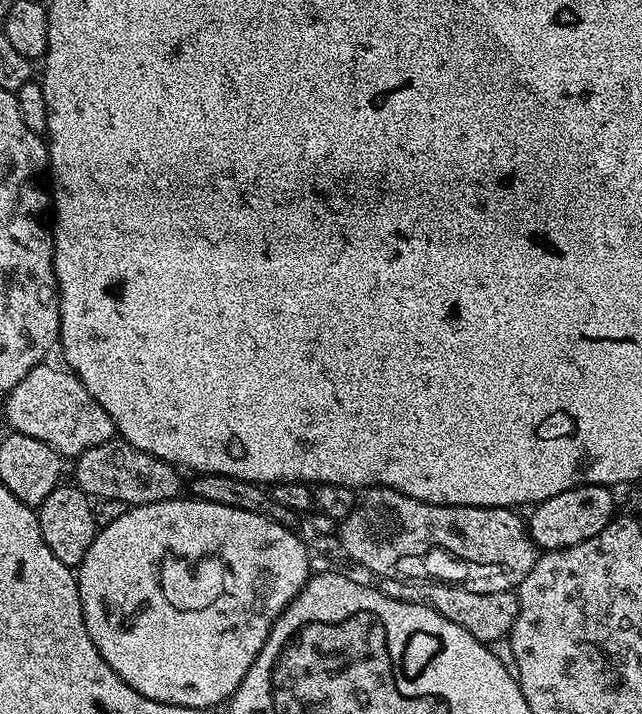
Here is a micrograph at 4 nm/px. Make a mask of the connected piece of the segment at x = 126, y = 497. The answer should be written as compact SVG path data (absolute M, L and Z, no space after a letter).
M119 438L102 442L102 446L90 446L90 450L75 457L74 464L76 487L96 500L117 499L127 506L153 504L179 500L183 493L180 491L186 488L186 480L180 477L183 475L175 464L168 464L154 454L146 454L146 450L138 450L138 446L130 446L130 442Z

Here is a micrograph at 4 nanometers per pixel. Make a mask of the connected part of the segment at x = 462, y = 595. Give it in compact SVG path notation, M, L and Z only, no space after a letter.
M383 578L379 581L380 591L386 594L386 598L394 598L411 604L421 604L432 608L442 618L454 622L454 626L462 626L474 638L478 638L483 644L492 645L495 640L503 640L509 635L518 618L519 595L515 591L510 592L473 592L467 586L461 586L456 582L443 580L395 580Z

